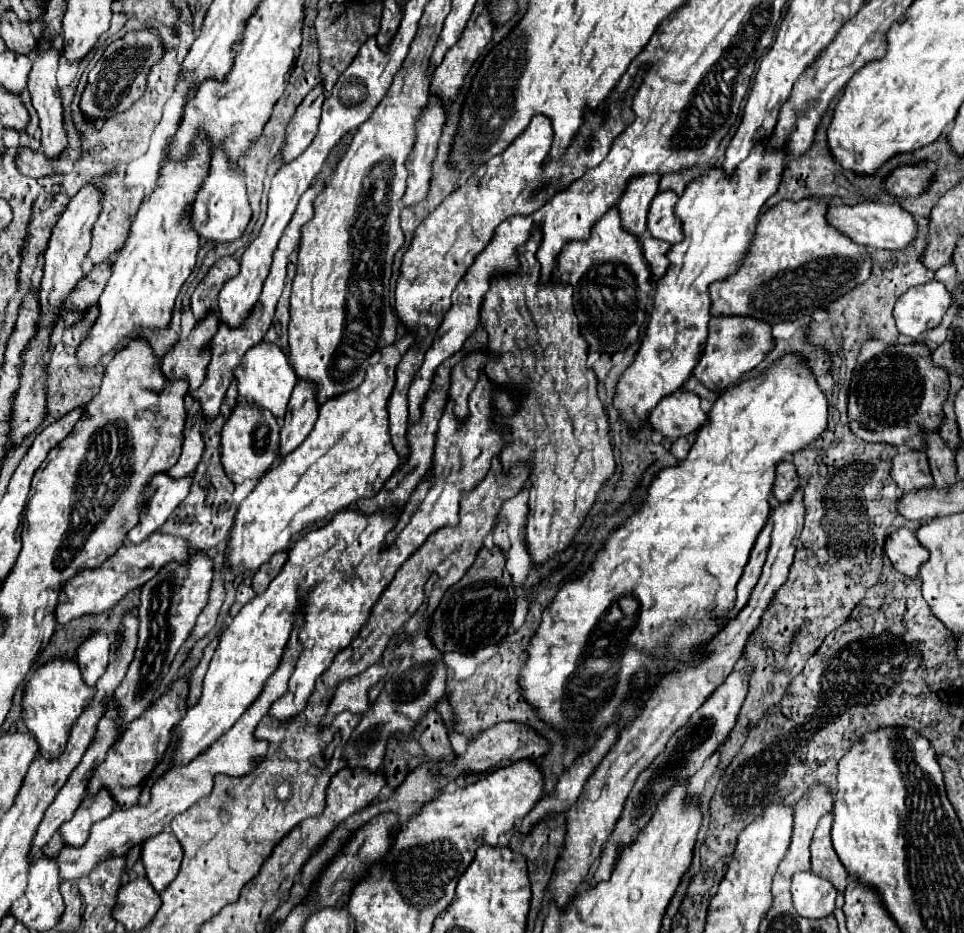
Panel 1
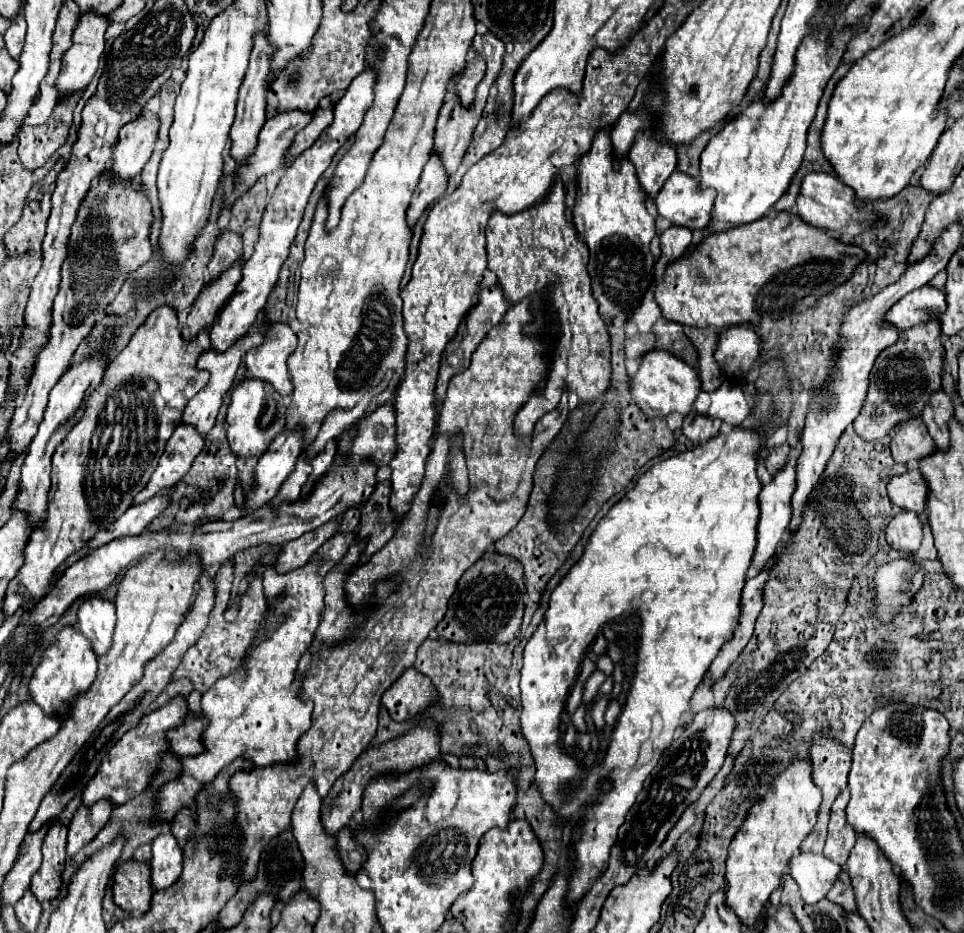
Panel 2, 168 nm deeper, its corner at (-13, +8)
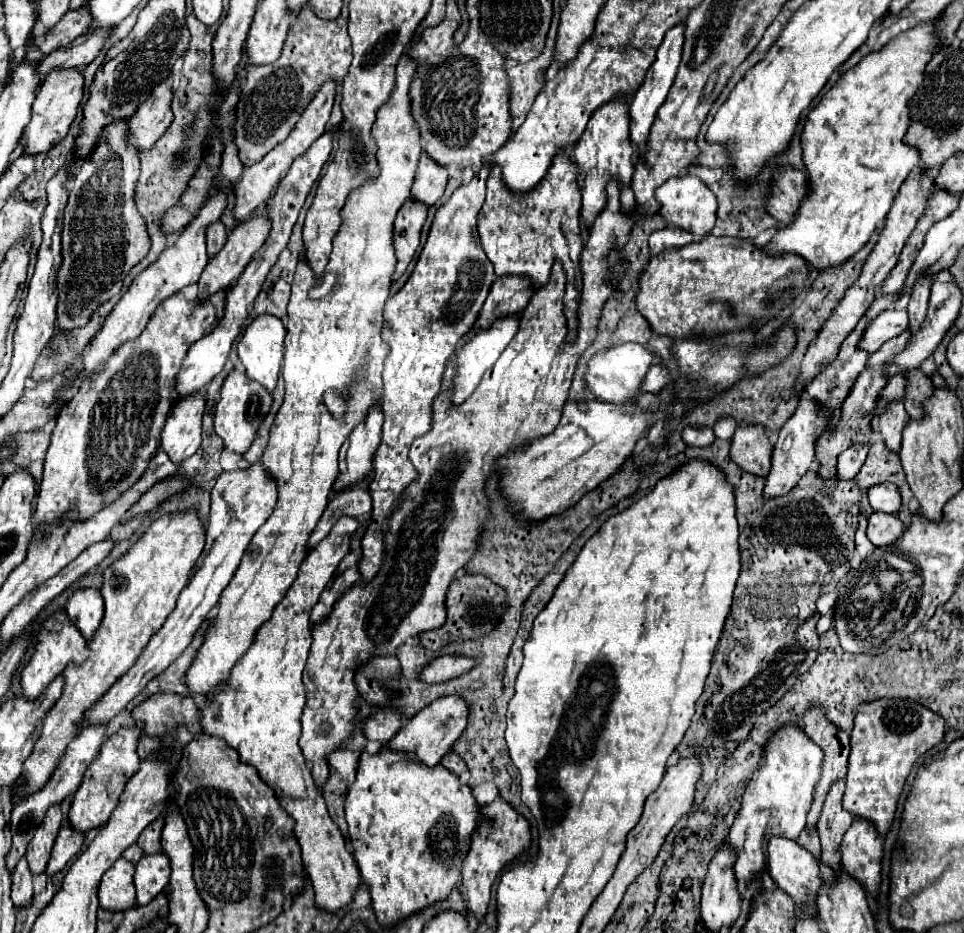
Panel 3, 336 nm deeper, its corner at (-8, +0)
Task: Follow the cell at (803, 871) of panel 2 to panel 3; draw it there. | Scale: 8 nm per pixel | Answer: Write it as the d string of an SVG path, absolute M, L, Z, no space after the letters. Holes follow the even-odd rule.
M787 838L771 840L767 868L777 886L795 902L809 904L817 900L819 888L823 884L819 860L797 842Z

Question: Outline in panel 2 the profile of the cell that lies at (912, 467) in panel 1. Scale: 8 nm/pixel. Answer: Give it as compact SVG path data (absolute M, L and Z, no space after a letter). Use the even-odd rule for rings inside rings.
M916 416L916 420L908 420L908 424L898 424L896 432L890 440L892 458L900 464L908 460L922 460L936 450L934 440L928 436L924 422Z

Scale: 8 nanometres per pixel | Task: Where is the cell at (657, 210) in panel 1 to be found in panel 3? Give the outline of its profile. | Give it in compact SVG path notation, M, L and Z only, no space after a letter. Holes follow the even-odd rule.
M695 176L669 178L665 184L661 184L657 188L655 198L661 204L659 216L663 216L669 226L683 228L683 230L687 230L687 232L691 232L695 236L705 236L715 226L715 212L717 212L715 194Z

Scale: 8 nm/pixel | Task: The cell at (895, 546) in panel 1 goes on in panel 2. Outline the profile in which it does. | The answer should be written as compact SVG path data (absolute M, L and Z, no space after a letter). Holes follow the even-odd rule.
M902 510L900 514L890 518L890 522L884 528L884 534L890 548L904 554L916 552L922 542L922 524L918 520L918 514Z

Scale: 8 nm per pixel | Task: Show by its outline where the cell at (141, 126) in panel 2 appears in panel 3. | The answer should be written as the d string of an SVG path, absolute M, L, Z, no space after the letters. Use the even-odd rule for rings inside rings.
M165 80L159 88L155 88L151 100L145 100L139 106L139 112L127 122L127 142L143 152L165 134L171 120L171 86Z

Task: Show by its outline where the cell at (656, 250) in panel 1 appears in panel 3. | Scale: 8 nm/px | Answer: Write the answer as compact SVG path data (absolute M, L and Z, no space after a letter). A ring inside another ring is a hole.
M663 228L663 230L657 230L649 236L649 250L651 254L661 254L669 248L683 248L687 246L689 242L693 242L695 236L691 236L691 232L683 232L681 228Z

